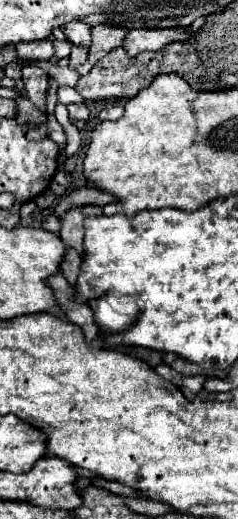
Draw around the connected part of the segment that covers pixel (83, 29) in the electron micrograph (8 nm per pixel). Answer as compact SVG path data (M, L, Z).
M72 21L72 23L66 23L60 27L64 31L64 35L68 37L70 43L74 45L80 45L80 47L90 47L90 31L92 27L82 23L82 21Z

